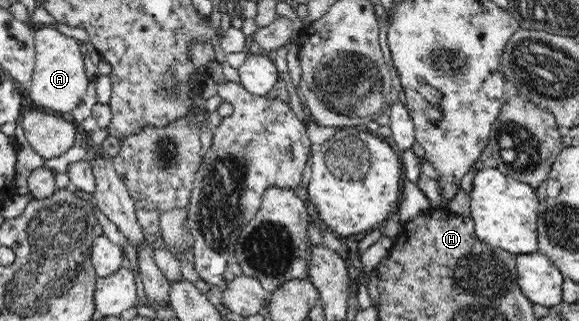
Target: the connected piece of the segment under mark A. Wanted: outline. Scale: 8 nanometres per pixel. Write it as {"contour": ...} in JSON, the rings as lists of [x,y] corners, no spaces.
{"contour":[[[55,25],[45,26],[35,32],[35,60],[32,84],[26,93],[27,104],[59,116],[74,110],[89,83],[78,40],[62,35]]]}

